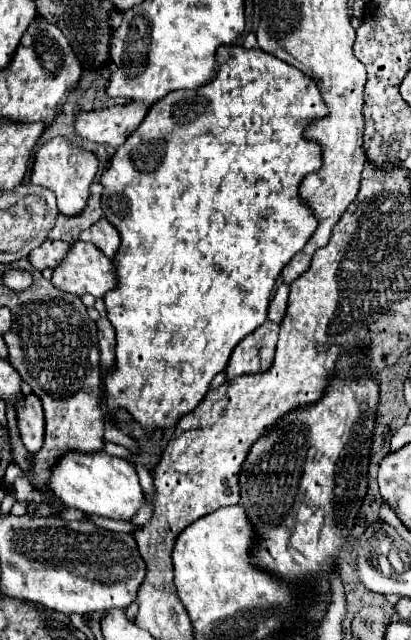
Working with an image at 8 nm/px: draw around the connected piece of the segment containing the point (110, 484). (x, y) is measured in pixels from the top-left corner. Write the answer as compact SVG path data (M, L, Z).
M105 450L95 454L65 454L53 468L49 488L61 498L61 502L65 502L65 506L111 520L129 522L145 504L145 494L141 490L137 470L127 460L109 456Z

